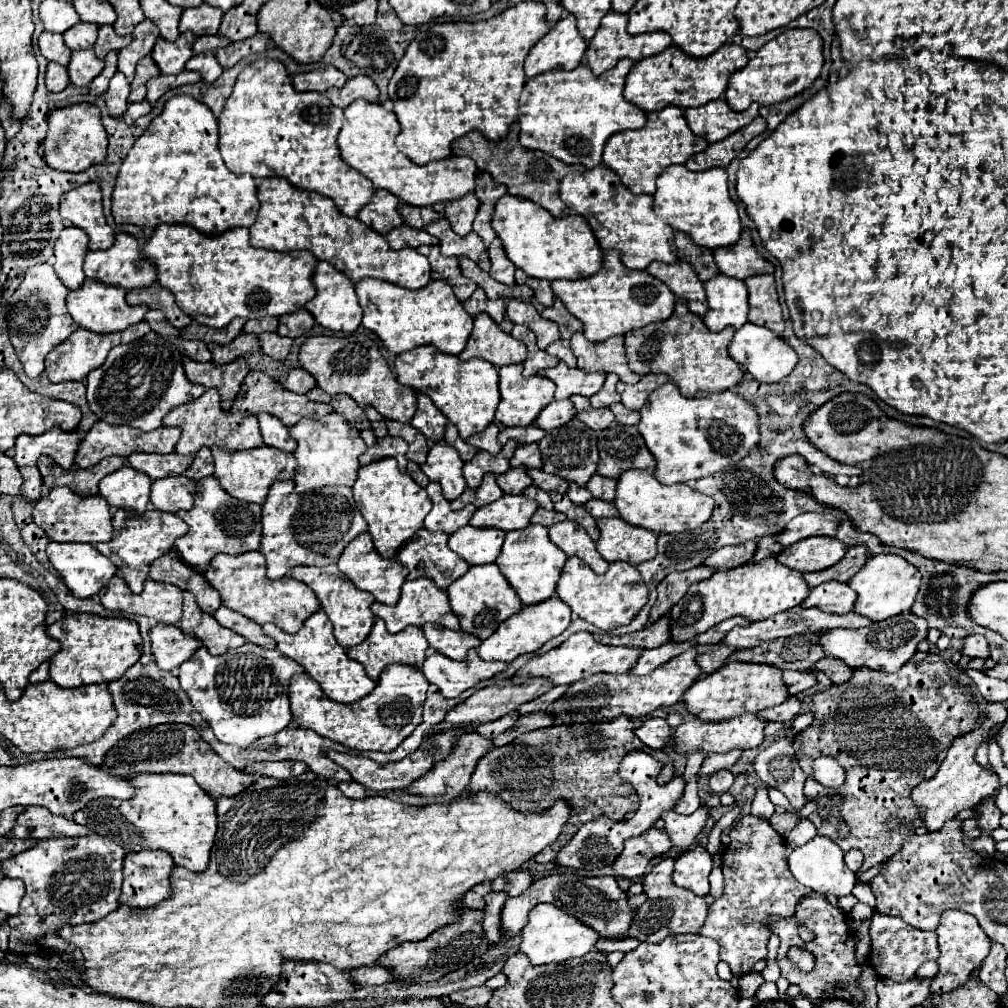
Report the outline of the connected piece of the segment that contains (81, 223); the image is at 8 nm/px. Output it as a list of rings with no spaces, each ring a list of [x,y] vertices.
[[[98,183],[80,185],[60,199],[60,215],[74,227],[80,227],[90,237],[90,251],[110,249],[114,243],[114,231],[108,227],[102,213],[102,191]]]

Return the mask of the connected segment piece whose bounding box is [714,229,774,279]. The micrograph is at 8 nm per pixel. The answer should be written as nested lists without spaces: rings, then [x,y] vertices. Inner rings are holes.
[[[742,229],[740,239],[734,245],[714,249],[714,261],[720,269],[720,273],[734,277],[734,279],[746,279],[752,275],[774,273],[774,265],[768,263],[754,249],[754,243],[752,243],[748,229]]]

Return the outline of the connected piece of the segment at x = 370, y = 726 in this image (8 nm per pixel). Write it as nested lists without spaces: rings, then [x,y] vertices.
[[[396,663],[388,665],[382,671],[376,689],[370,695],[350,705],[330,701],[326,695],[322,695],[318,683],[308,673],[294,675],[288,693],[290,693],[292,717],[300,727],[312,729],[318,735],[342,743],[344,747],[350,749],[388,753],[394,751],[420,725],[422,705],[426,699],[428,685],[430,683],[426,681],[424,673],[418,667]]]

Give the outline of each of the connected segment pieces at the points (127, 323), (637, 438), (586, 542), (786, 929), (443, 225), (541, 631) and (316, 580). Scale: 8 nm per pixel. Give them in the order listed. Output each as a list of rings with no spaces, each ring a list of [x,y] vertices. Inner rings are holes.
[[[86,279],[86,283],[80,289],[68,293],[66,305],[68,313],[78,323],[78,327],[94,333],[114,333],[140,323],[148,311],[148,307],[130,307],[124,297],[126,291],[116,291],[116,287],[104,287],[104,283],[92,283],[90,279]]]
[[[612,423],[608,429],[598,433],[600,463],[598,473],[604,477],[620,477],[630,469],[654,469],[656,461],[648,451],[638,427],[626,427]]]
[[[562,521],[550,527],[550,541],[560,547],[568,557],[580,557],[598,575],[608,571],[608,563],[596,551],[594,541],[588,537],[584,527],[572,521]]]
[[[820,893],[806,895],[804,899],[800,899],[798,911],[796,911],[794,917],[772,915],[772,917],[768,917],[768,925],[770,925],[770,931],[780,937],[778,965],[780,965],[782,977],[786,977],[790,983],[796,983],[800,987],[802,995],[812,1005],[818,1007],[818,1003],[832,1001],[832,999],[842,999],[842,1001],[848,1001],[852,1005],[860,1005],[864,1001],[864,993],[860,991],[860,987],[856,987],[856,983],[862,979],[862,971],[864,971],[866,963],[856,961],[856,935],[848,925],[848,917],[836,905],[832,905],[824,895],[820,895]],[[800,925],[804,925],[804,927],[808,927],[810,931],[816,933],[816,939],[812,943],[804,943],[798,937],[798,927]],[[790,947],[800,947],[802,951],[812,953],[814,959],[816,959],[814,971],[802,973],[798,969],[798,965],[794,965],[788,959],[788,949]]]
[[[438,219],[426,225],[426,231],[434,237],[438,237],[440,253],[444,257],[468,257],[472,259],[482,271],[490,271],[490,259],[486,255],[486,247],[482,239],[476,233],[470,235],[456,235],[450,229],[450,223],[446,219]]]
[[[556,595],[550,597],[548,601],[540,603],[540,605],[526,605],[522,607],[516,615],[508,617],[498,631],[488,637],[486,641],[482,641],[482,645],[476,649],[480,657],[484,657],[486,661],[504,661],[504,663],[512,663],[516,657],[524,655],[524,653],[534,653],[536,649],[540,649],[546,641],[558,637],[560,633],[566,631],[566,627],[570,625],[570,607],[560,601]]]
[[[328,565],[328,567],[294,567],[290,571],[290,575],[296,581],[306,583],[316,593],[316,597],[320,599],[322,609],[326,611],[326,615],[330,617],[330,621],[334,625],[334,637],[344,649],[354,647],[354,645],[362,643],[368,637],[368,633],[374,625],[374,615],[370,611],[370,605],[374,603],[374,597],[368,595],[366,591],[360,591],[352,581],[344,579],[344,575],[338,573],[336,565]]]

